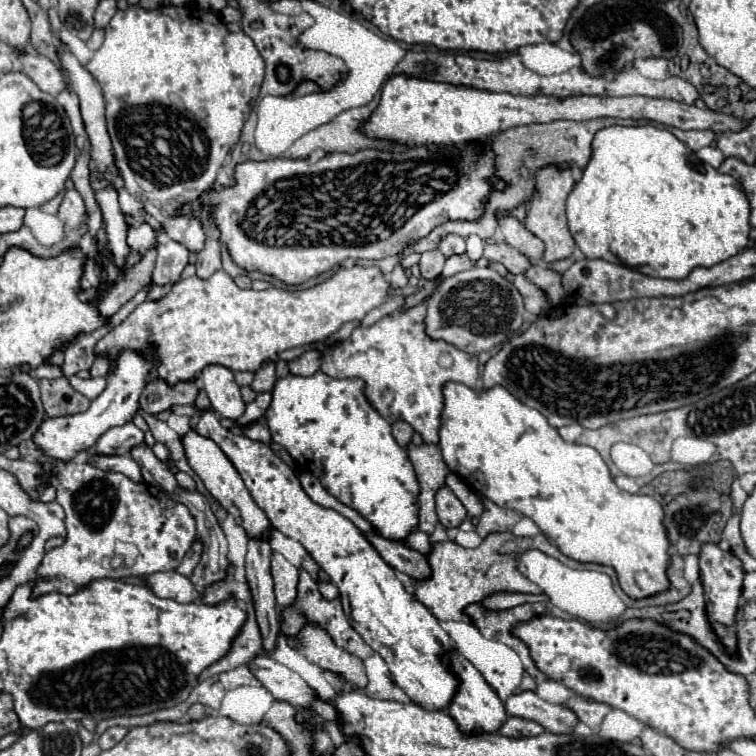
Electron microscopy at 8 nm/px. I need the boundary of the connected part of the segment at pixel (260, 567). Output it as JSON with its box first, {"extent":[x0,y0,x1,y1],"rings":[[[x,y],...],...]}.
{"extent":[246,539,280,653],"rings":[[[252,539],[248,541],[246,583],[254,599],[262,645],[264,645],[264,651],[268,653],[276,649],[276,639],[280,633],[276,597],[274,597],[274,581],[270,575],[270,559],[272,559],[272,549],[268,541],[252,541]]]}

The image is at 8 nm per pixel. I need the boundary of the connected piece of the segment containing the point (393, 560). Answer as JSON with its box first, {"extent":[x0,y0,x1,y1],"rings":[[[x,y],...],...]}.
{"extent":[368,535,432,581],"rings":[[[370,535],[368,541],[374,545],[374,549],[380,553],[380,557],[394,569],[406,573],[408,577],[416,579],[416,581],[424,581],[430,579],[432,569],[428,559],[418,553],[416,549],[404,545],[404,543],[394,543],[388,539],[382,539],[380,535]]]}

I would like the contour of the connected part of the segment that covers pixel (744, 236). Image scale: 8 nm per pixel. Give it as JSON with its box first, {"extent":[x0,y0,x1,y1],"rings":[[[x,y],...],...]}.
{"extent":[566,125,750,281],"rings":[[[654,125],[606,127],[596,133],[592,147],[592,159],[566,203],[570,233],[586,259],[622,263],[650,277],[680,281],[696,267],[714,267],[748,247],[750,205],[742,185],[732,175],[722,175],[698,161],[668,129]]]}

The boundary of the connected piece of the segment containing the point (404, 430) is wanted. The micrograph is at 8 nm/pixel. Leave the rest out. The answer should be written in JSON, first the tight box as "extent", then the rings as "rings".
{"extent":[392,421,414,447],"rings":[[[396,421],[396,423],[392,423],[392,435],[394,435],[394,439],[400,447],[408,447],[410,441],[412,441],[414,431],[406,421]]]}

